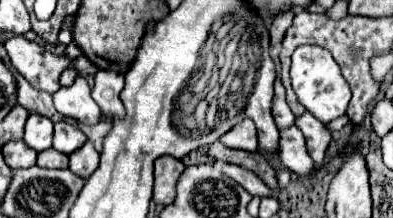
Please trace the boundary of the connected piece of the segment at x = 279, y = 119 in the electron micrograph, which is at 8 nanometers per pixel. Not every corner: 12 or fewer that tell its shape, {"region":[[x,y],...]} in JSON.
{"region":[[275,80],[273,118],[277,128],[295,122],[285,102],[285,88]]}

